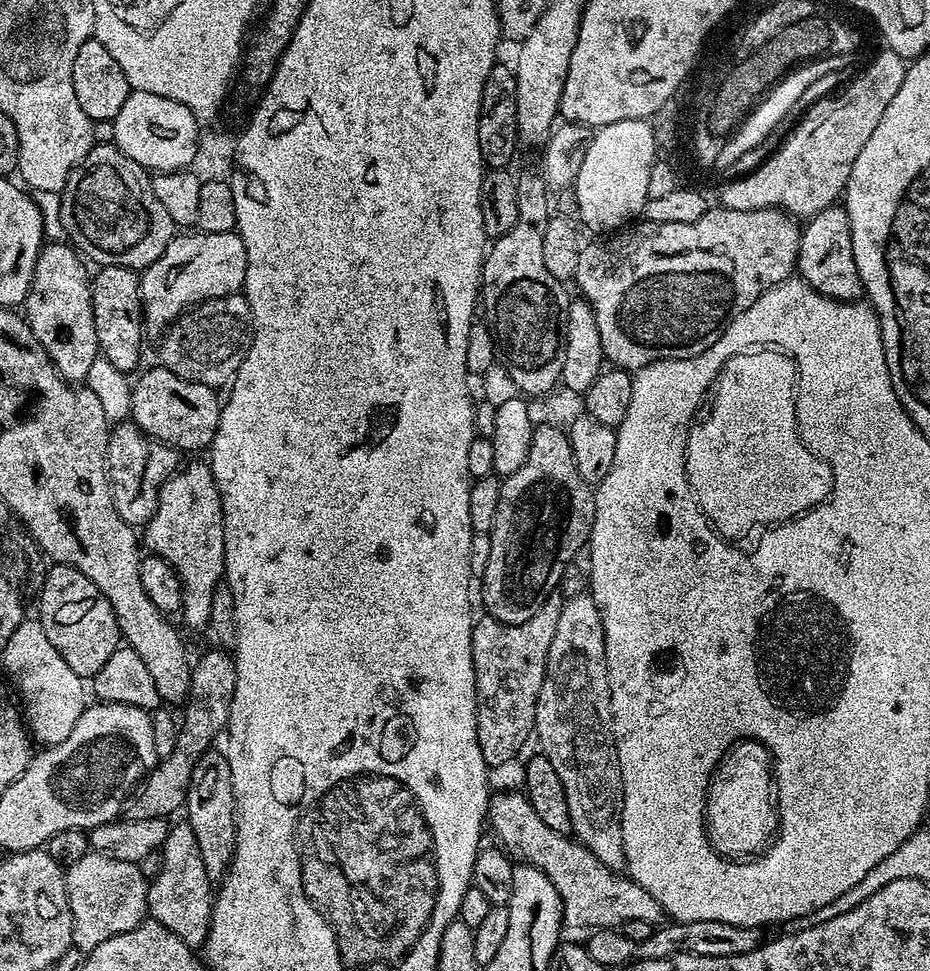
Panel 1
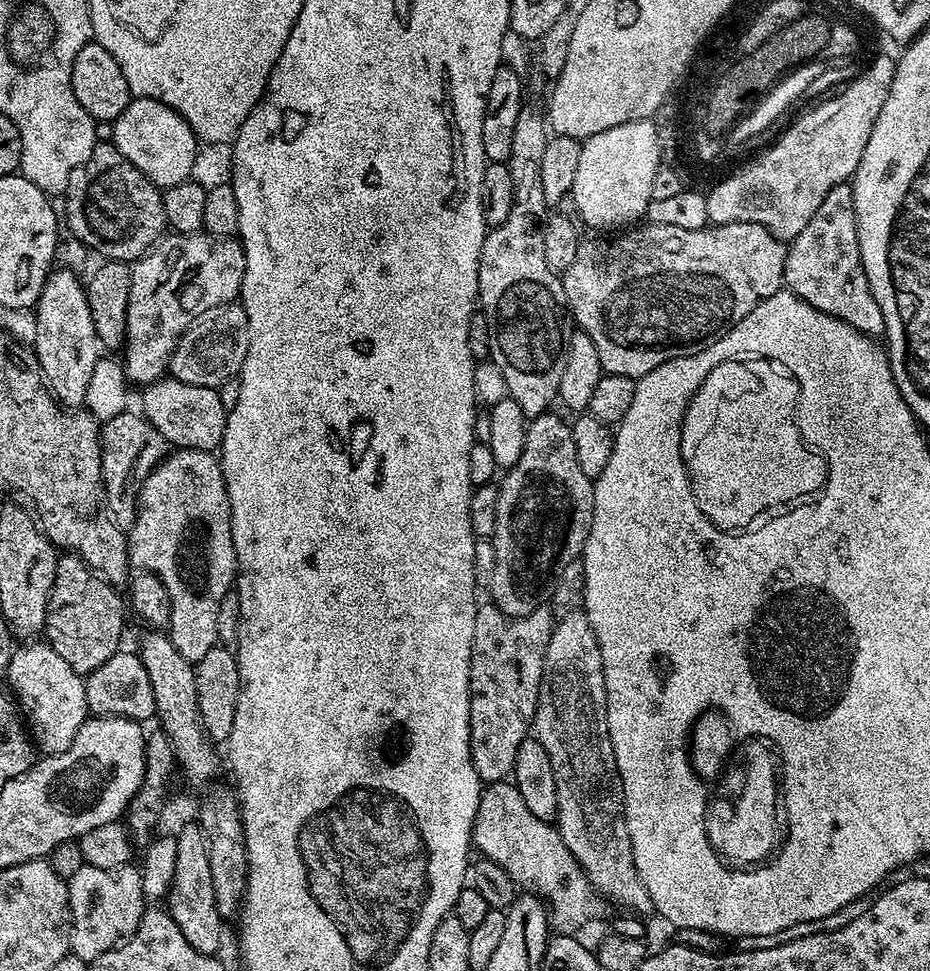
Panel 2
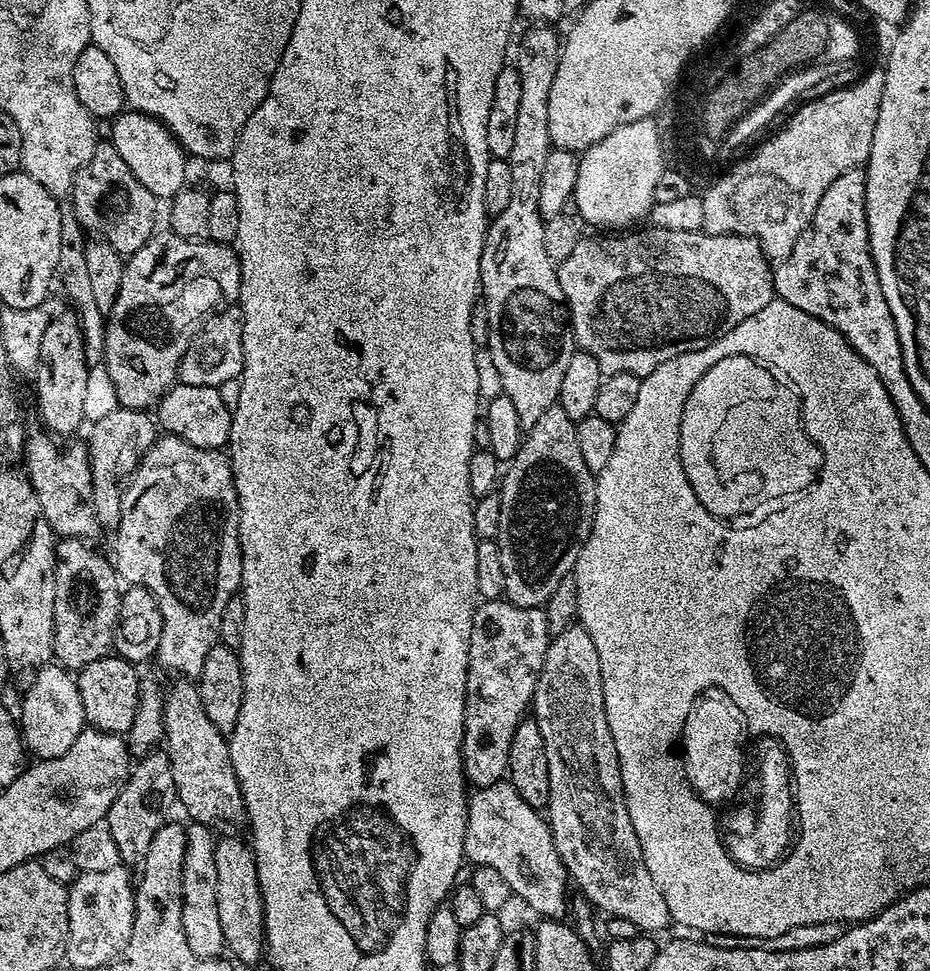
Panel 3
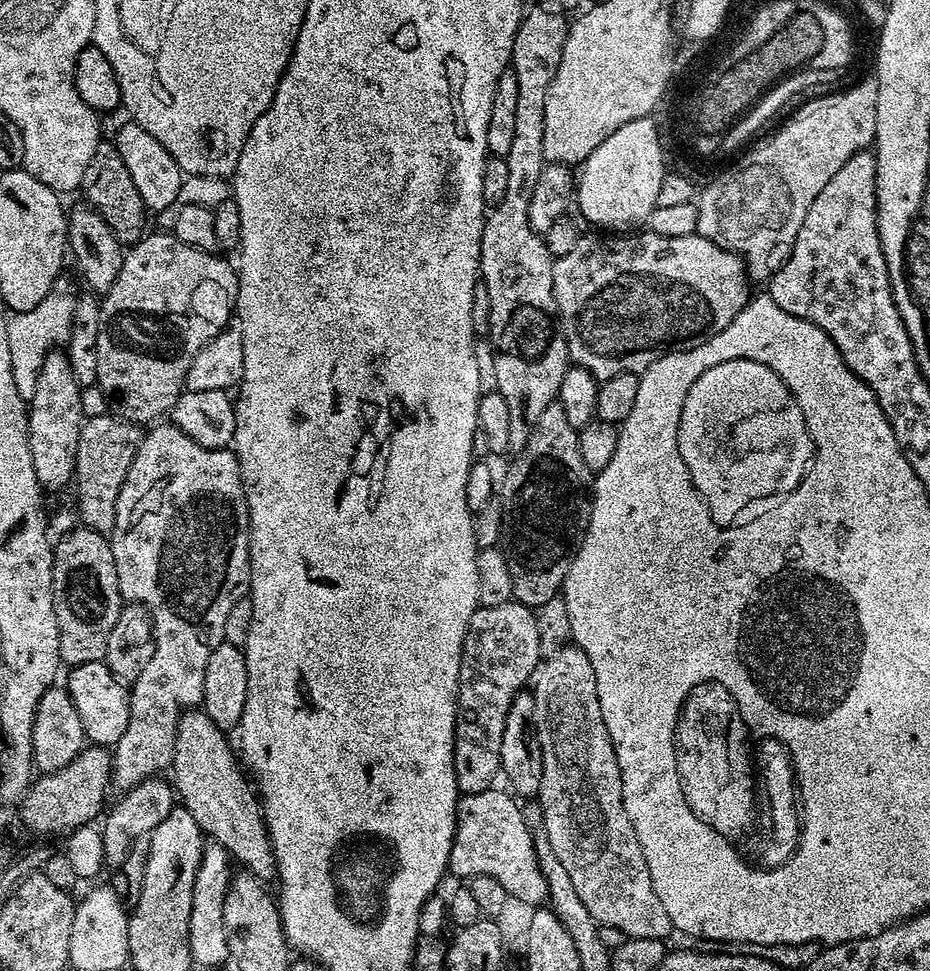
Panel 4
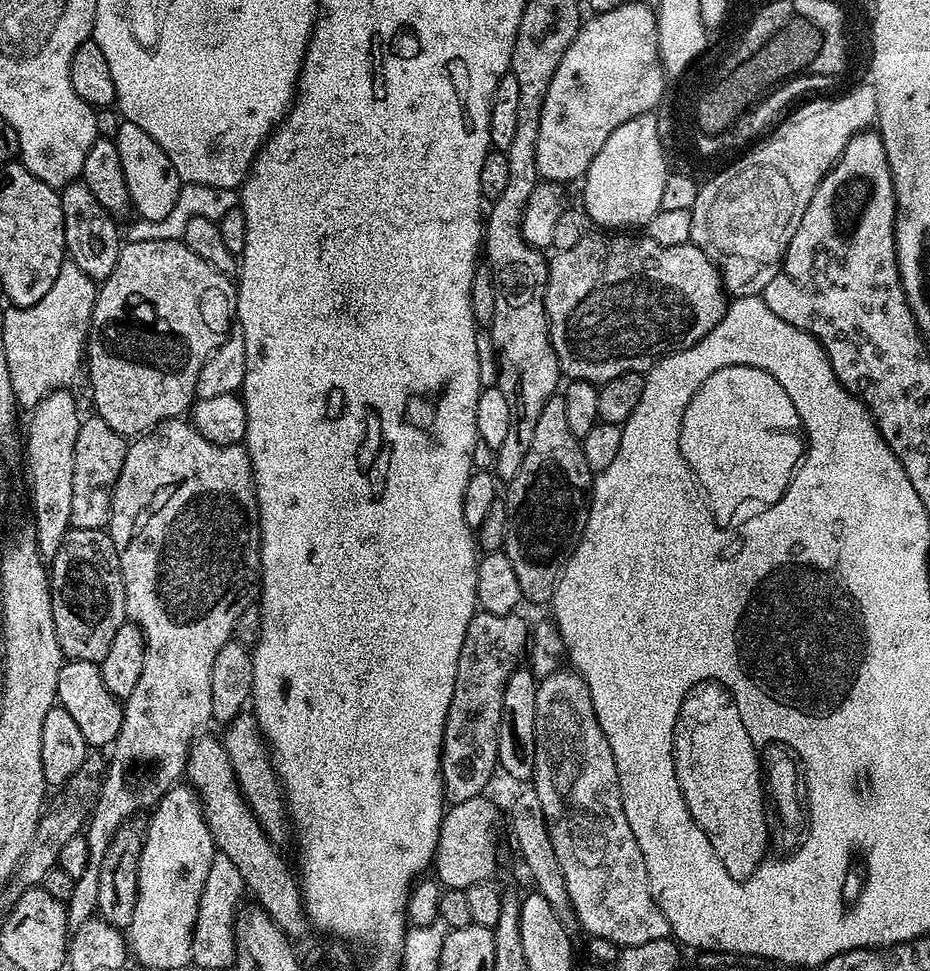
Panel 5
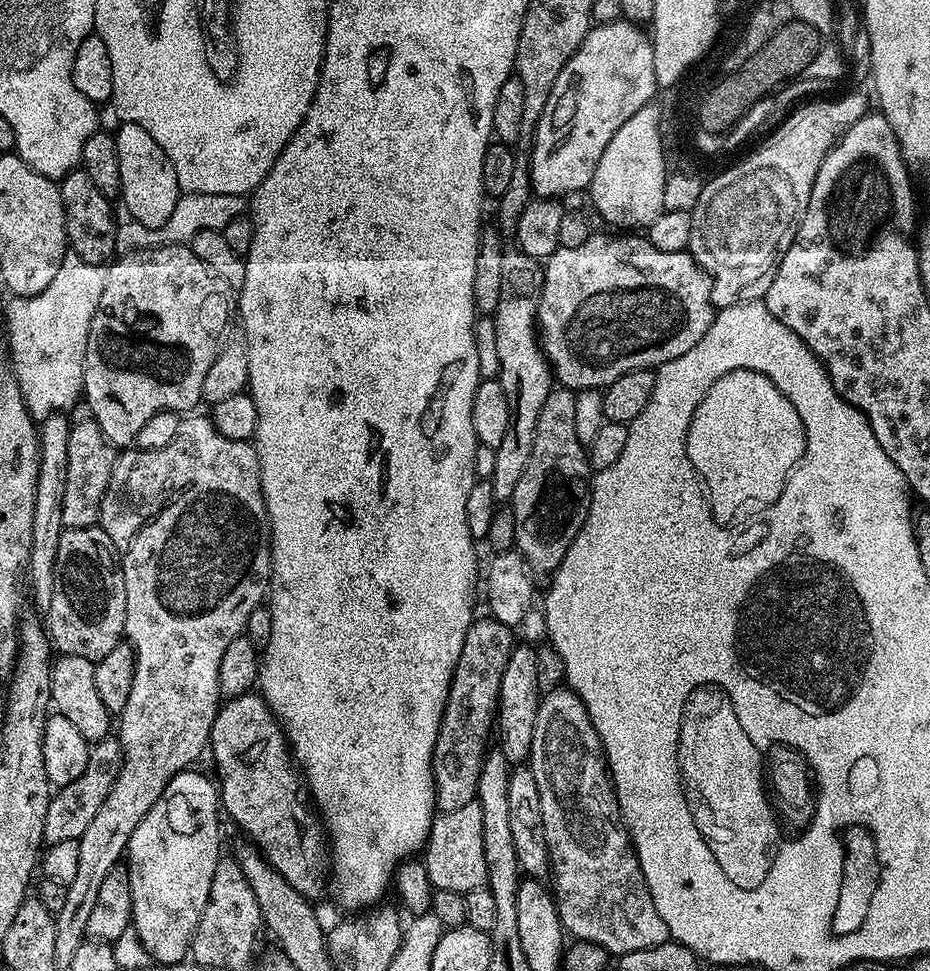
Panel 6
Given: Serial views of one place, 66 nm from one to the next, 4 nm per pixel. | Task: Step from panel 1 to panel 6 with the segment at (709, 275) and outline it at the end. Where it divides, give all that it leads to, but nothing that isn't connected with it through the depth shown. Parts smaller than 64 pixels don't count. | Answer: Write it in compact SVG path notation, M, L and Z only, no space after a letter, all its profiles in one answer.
M594 234L582 242L577 248L557 248L553 256L549 256L543 265L544 285L540 287L540 305L536 311L538 321L538 335L540 347L544 349L544 356L548 359L548 366L552 375L565 388L579 390L581 388L605 389L613 384L622 374L630 374L639 368L657 369L661 364L670 362L670 358L678 358L678 354L686 354L706 330L710 330L714 305L712 302L712 280L696 264L696 259L689 256L687 251L667 252L658 250L649 244L647 239L640 234L616 234L620 236L600 236Z

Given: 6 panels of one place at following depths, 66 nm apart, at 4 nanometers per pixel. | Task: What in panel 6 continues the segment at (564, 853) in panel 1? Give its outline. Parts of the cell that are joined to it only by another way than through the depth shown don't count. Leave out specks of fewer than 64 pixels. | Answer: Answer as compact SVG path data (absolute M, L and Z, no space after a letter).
M473 802L459 810L440 812L428 831L428 843L422 849L422 861L433 889L466 893L487 885L486 854L482 854L482 810Z

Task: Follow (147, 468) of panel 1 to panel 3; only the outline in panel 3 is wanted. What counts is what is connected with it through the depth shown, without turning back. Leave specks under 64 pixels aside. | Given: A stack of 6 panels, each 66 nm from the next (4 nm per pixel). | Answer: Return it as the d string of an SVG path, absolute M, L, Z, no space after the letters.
M116 407L106 418L91 421L86 439L90 474L92 475L92 510L101 529L115 530L120 521L120 503L129 480L136 472L140 460L156 441L158 424L147 411L139 408Z

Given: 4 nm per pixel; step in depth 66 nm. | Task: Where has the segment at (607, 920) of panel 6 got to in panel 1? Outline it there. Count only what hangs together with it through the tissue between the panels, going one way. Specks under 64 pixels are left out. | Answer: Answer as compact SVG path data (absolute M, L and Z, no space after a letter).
M588 592L577 596L567 597L562 606L562 614L558 614L558 630L554 630L554 642L550 642L550 650L546 658L546 674L542 682L542 690L538 694L536 703L535 739L540 739L542 755L550 758L554 770L558 773L558 779L562 782L562 790L566 790L566 806L570 806L570 822L572 823L571 835L579 843L584 844L590 850L590 854L605 864L607 868L617 870L624 868L624 847L622 846L622 826L620 825L620 809L624 807L624 779L620 773L620 763L616 753L616 737L612 731L612 707L610 706L610 682L606 670L606 646L604 645L604 627L602 618L598 614L598 606L594 606L594 598Z

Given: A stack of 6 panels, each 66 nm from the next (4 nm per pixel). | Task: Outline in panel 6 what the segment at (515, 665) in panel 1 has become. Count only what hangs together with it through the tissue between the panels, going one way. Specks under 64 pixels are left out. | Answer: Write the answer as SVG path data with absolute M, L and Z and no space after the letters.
M491 618L473 619L472 625L466 630L466 638L462 642L462 654L458 654L458 662L454 666L446 706L440 719L438 738L432 751L432 786L436 791L436 806L440 812L459 810L461 806L475 801L484 754L489 747L488 732L490 736L496 719L496 709L500 703L502 670L506 670L506 662L514 647L512 632L513 629L509 625Z

